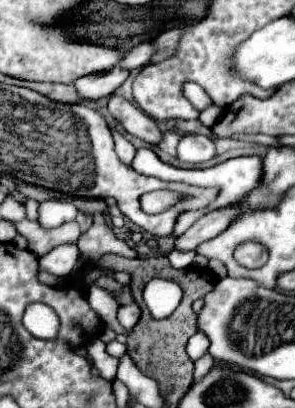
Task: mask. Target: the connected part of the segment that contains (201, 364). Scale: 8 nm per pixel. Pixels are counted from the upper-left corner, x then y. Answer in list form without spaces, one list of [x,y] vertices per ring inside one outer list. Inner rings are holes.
[[[209,353],[203,357],[203,359],[199,359],[197,363],[195,363],[195,373],[193,373],[193,385],[197,383],[197,381],[201,381],[203,377],[205,377],[205,373],[209,371],[213,367],[213,359],[209,357]]]

